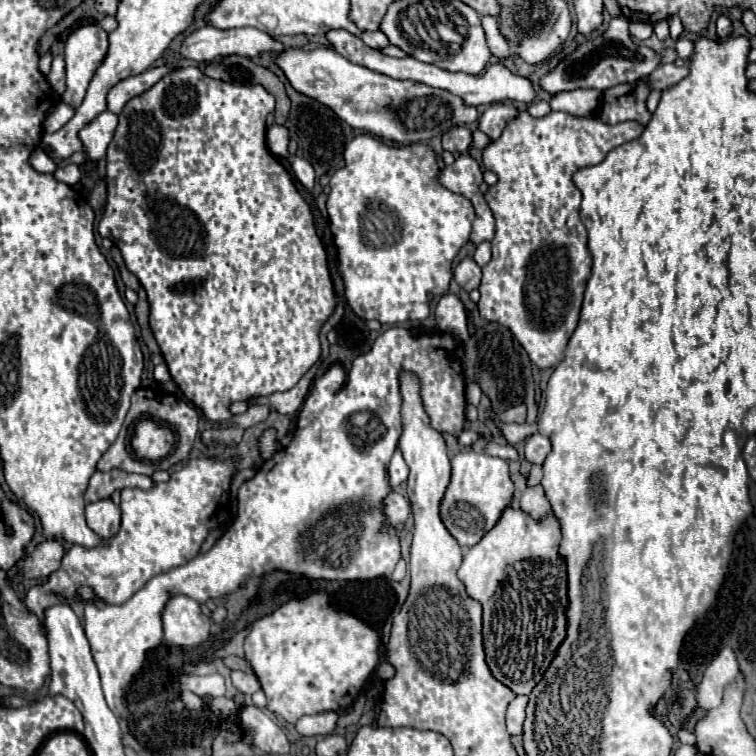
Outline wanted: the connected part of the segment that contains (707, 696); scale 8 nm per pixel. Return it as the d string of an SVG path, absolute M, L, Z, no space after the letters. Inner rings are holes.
M731 647L719 651L719 655L707 665L701 687L699 687L699 705L717 707L723 703L725 687L731 685L739 675L739 665Z

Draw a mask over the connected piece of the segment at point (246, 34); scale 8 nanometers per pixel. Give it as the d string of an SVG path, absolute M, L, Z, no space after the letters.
M201 27L189 37L185 37L181 45L181 57L209 63L219 55L225 57L237 53L245 57L257 57L265 51L279 55L285 49L287 47L281 41L255 27L239 27L227 31L215 27Z

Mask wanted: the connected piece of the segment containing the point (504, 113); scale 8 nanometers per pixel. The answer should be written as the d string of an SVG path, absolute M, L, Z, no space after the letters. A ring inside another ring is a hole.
M495 103L491 107L487 107L481 117L479 117L479 129L487 135L501 135L501 131L505 129L507 121L511 117L515 117L515 107L513 105L505 105L505 103Z

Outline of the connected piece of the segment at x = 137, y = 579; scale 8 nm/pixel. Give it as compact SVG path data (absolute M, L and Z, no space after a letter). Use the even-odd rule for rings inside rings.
M211 457L191 459L181 471L173 473L169 483L157 483L151 491L123 489L121 491L121 529L115 537L95 549L71 547L61 561L61 567L41 585L35 585L23 597L27 609L39 617L45 631L45 609L57 603L73 605L79 597L79 587L89 585L95 597L107 605L123 605L131 599L153 575L161 569L185 565L197 553L209 531L209 517L217 509L219 497L229 489L233 465Z

